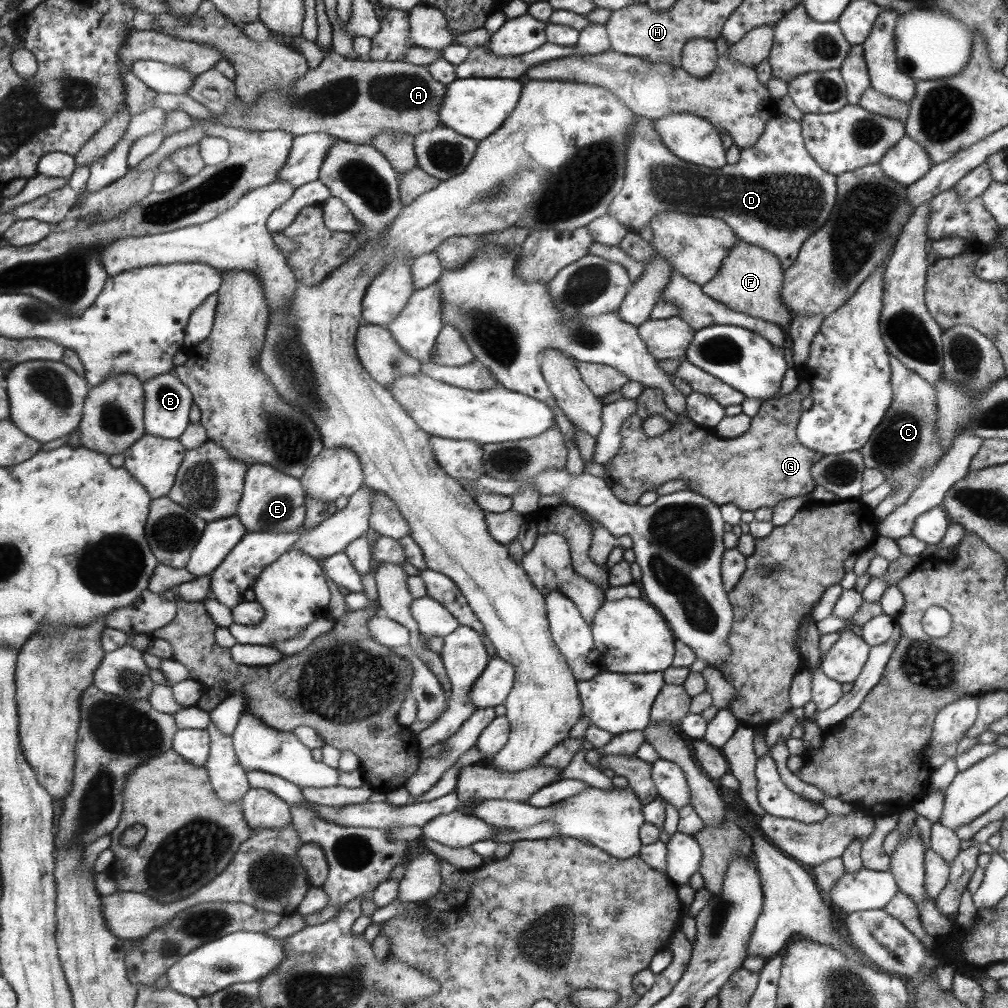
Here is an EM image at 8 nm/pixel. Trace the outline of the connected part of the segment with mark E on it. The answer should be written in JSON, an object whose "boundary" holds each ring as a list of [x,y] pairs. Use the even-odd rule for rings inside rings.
{"boundary":[[[250,464],[244,476],[244,488],[236,516],[247,530],[253,532],[297,532],[303,522],[303,485],[299,479],[279,472],[268,464]]]}

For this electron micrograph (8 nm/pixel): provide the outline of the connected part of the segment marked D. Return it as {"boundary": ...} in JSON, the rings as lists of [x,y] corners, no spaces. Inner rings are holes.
{"boundary":[[[778,113],[769,119],[763,134],[755,143],[739,150],[739,160],[735,164],[725,164],[725,167],[719,169],[704,168],[695,164],[690,164],[682,159],[677,159],[673,156],[672,152],[669,152],[668,148],[665,148],[663,141],[660,140],[659,133],[655,131],[655,123],[652,123],[651,119],[646,117],[634,116],[632,127],[630,127],[630,136],[626,142],[625,153],[625,168],[624,184],[621,187],[619,194],[613,198],[611,204],[609,204],[607,214],[612,216],[615,220],[620,221],[622,225],[629,228],[629,232],[636,232],[637,229],[647,226],[649,219],[652,219],[653,215],[658,212],[680,212],[681,214],[690,214],[693,216],[713,217],[724,221],[725,224],[732,228],[736,238],[741,239],[743,242],[753,244],[759,248],[765,249],[767,252],[773,253],[777,260],[780,261],[781,268],[784,270],[792,266],[796,262],[796,256],[800,252],[800,247],[814,232],[817,232],[825,223],[828,222],[829,215],[832,212],[832,208],[835,206],[836,198],[836,185],[835,178],[831,173],[824,172],[811,157],[809,157],[807,149],[804,147],[804,139],[800,130],[800,121],[795,121],[785,114]]]}

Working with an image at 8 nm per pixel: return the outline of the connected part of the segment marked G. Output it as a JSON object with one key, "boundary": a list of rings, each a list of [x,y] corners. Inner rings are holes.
{"boundary":[[[801,379],[789,394],[762,401],[755,416],[750,420],[749,428],[741,436],[725,439],[718,437],[710,428],[695,424],[684,412],[677,413],[669,409],[664,403],[664,393],[658,388],[645,387],[634,399],[634,413],[624,420],[618,430],[621,435],[621,446],[618,447],[617,454],[603,464],[603,480],[617,500],[627,505],[637,503],[644,492],[656,490],[660,484],[672,480],[685,481],[691,492],[700,493],[716,504],[733,504],[741,511],[750,512],[759,508],[773,509],[773,506],[787,498],[809,495],[817,485],[812,477],[812,466],[824,458],[820,452],[813,452],[813,449],[802,445],[796,437],[796,428],[811,390],[812,385]],[[653,415],[668,420],[670,427],[659,436],[647,438],[641,432],[641,422]]]}

